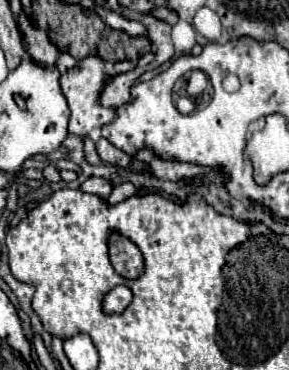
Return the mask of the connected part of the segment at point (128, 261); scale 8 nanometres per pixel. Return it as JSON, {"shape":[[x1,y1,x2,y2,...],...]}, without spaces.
{"shape":[[115,231,109,235,109,259,113,269,125,279,135,279,143,273,143,255,139,247]]}

